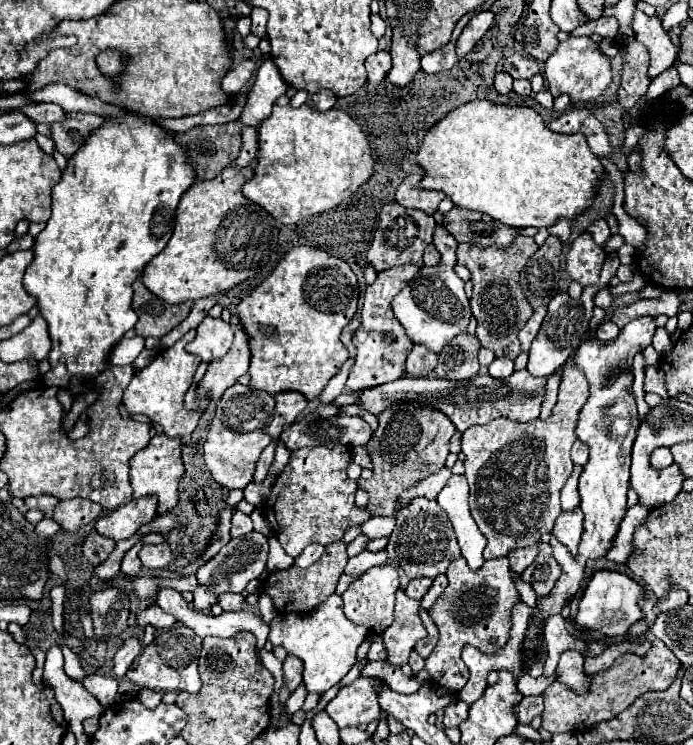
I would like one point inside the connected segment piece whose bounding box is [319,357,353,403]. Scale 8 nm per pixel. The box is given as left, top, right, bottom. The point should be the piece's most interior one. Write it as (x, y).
(335, 386)

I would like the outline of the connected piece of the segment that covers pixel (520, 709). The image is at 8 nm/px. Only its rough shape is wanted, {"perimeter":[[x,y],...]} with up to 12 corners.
{"perimeter":[[545,693],[523,697],[517,721],[529,725],[543,713]]}

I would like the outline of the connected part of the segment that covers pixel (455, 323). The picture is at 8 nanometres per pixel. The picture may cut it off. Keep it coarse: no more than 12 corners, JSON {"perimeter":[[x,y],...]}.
{"perimeter":[[443,223],[443,263],[421,269],[393,299],[413,343],[433,353],[471,321],[453,271],[457,241]]}

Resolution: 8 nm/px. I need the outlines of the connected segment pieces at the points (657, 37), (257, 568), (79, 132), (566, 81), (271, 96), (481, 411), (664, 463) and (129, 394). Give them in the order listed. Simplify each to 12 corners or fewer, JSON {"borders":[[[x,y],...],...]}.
{"borders":[[[635,11],[635,37],[649,51],[649,77],[673,65],[677,47],[657,17]],[[267,537],[231,539],[197,571],[195,609],[241,593],[267,561]],[[67,113],[51,127],[59,153],[71,159],[105,117]],[[567,37],[545,61],[553,97],[595,101],[611,57],[591,37]],[[271,59],[257,69],[239,120],[257,127],[287,83]],[[403,375],[363,389],[379,417],[401,401],[445,413],[457,431],[509,417],[539,417],[547,378],[467,381]],[[659,447],[651,455],[653,469],[665,469],[673,463],[667,447]],[[185,345],[157,353],[123,393],[129,415],[147,415],[167,437],[191,435],[201,413],[183,397],[201,363]]]}

